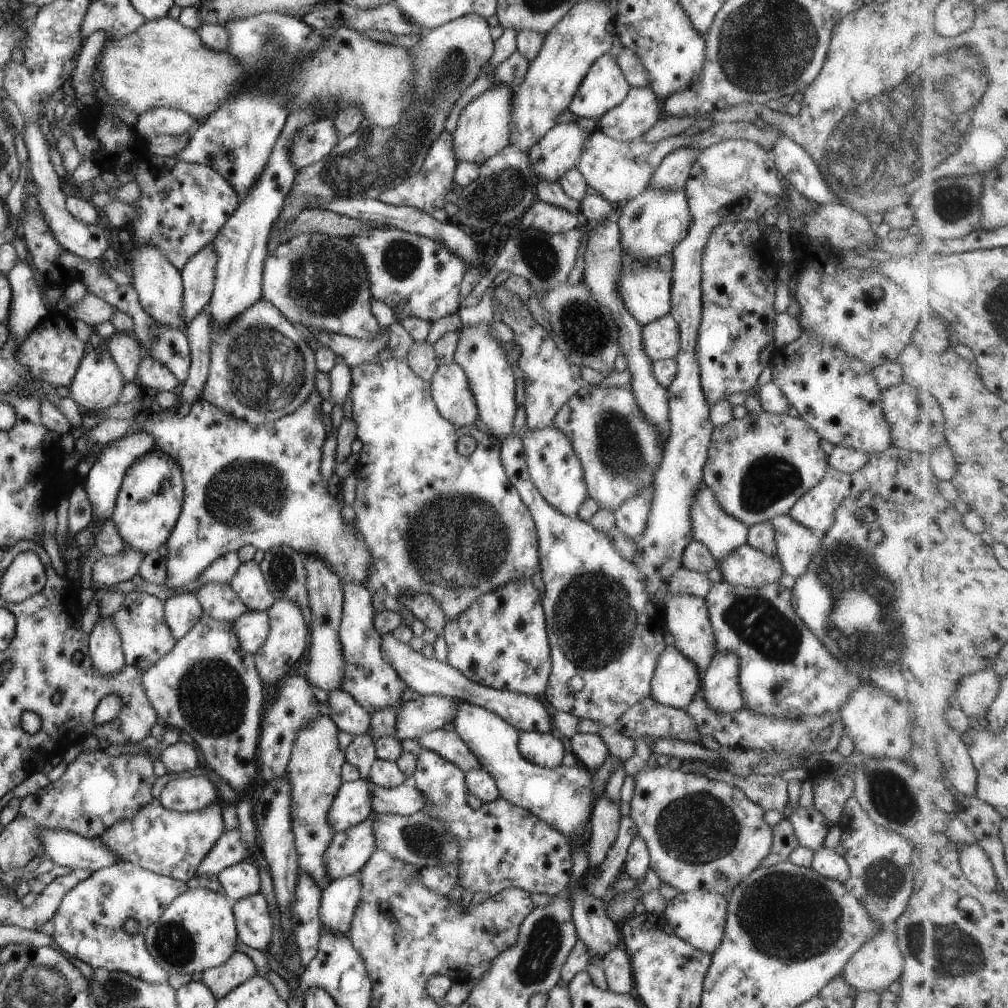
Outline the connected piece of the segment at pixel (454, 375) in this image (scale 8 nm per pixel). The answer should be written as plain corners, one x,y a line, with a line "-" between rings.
455,362
437,365
430,380
437,412
453,426
469,426
478,417
465,372

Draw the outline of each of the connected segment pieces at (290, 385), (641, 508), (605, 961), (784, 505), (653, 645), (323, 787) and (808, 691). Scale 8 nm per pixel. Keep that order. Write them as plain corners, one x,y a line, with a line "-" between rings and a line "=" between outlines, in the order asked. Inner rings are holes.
265,299
253,302
239,316
235,316
225,328
217,328
209,321
209,366
201,399
217,406
227,416
243,420
253,426
275,422
281,416
293,412
307,400
314,390
316,366
313,350
303,340
299,330
=
653,484
643,488
639,494
623,500
613,512
614,526
617,526
617,530
621,530
623,536
627,536
629,540
636,539
643,532
651,498
653,498
=
611,948
597,962
605,974
607,990
617,994
627,994
631,990
632,968
624,948
=
747,412
742,418
713,427
702,468
702,484
713,492
723,512
747,527
788,514
797,498
811,490
825,474
828,463
819,448
819,439
801,417
=
511,433
499,438
499,460
511,486
517,490
529,510
537,533
539,572
544,586
540,601
551,659
551,672
543,695
555,710
571,714
578,720
587,718
605,726
613,726
627,708
649,697
649,682
657,664
657,656
666,646
663,641
662,611
650,602
635,564
619,556
607,533
598,532
587,521
578,520
577,516
570,517
557,512
545,502
529,478
518,435
-
573,676
583,680
579,690
571,690
567,685
=
327,715
317,716
313,722
303,726
291,744
291,754
284,772
291,786
289,822
297,852
297,875
307,874
321,890
331,880
323,866
323,852
334,835
327,822
327,810
342,783
339,771
341,764
346,761
344,752
337,746
337,730
=
729,582
712,583
703,596
705,606
715,638
715,653
721,650
735,652
739,658
739,672
737,682
741,692
741,700
747,710
773,716
773,718
789,718
797,720
803,716
821,716
825,712
836,712
845,704
851,692
861,684
870,682
857,678
853,672
847,672
841,660
837,660
821,642
819,638
805,626
791,608
790,590
769,583
757,588
741,588

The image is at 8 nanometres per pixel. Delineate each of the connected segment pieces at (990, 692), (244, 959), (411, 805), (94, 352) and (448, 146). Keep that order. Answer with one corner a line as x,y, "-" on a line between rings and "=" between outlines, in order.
992,668
965,676
957,688
956,705
974,722
979,717
985,719
999,696
1001,686
1002,680
=
241,952
233,954
219,966
208,968
201,973
201,982
213,994
215,1000
229,994
233,988
256,974
251,958
=
369,781
369,792
371,792
371,810
380,814
408,815
425,808
425,798
413,783
383,788
=
86,349
64,396
97,412
117,402
125,385
108,349
=
441,130
441,134
433,140
433,144
429,146
425,160
421,163
421,168
414,175
409,176
400,185
384,190
377,200
383,204
408,206
425,212
437,222
450,222
443,206
445,206
447,192
451,189
456,189
453,182
453,172
458,160
453,156
452,135
446,130

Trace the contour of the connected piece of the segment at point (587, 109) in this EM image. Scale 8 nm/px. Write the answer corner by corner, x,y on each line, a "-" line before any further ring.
603,53
585,73
567,109
575,116
597,120
623,102
629,87
615,58

